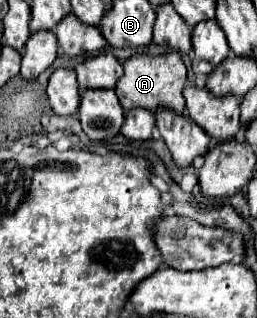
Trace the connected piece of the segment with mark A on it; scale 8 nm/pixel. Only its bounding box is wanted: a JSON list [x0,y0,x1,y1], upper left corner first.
[115,51,187,115]

